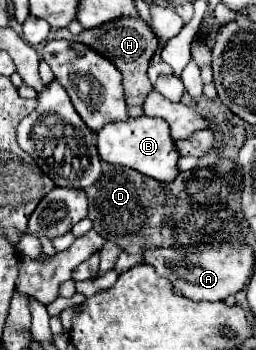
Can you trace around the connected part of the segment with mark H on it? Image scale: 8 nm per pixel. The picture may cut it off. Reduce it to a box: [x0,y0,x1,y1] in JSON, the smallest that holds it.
[54,16,158,106]

